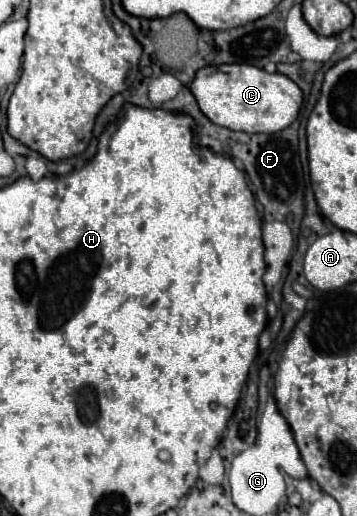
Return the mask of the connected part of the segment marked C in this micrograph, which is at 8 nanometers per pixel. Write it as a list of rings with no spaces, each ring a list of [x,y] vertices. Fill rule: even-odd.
[[[220,64],[198,70],[190,84],[200,110],[218,126],[242,132],[274,134],[288,128],[302,106],[302,90],[284,74],[268,74],[250,64]]]

